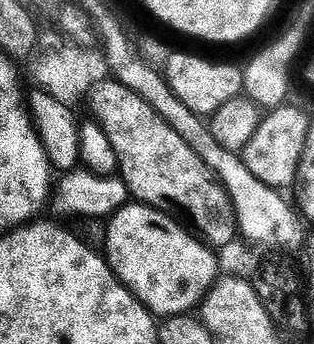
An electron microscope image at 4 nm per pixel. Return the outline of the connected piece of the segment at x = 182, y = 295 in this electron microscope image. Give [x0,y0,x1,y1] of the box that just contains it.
[106,203,218,319]

